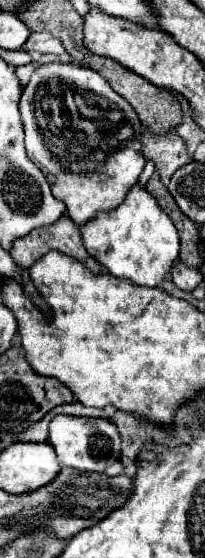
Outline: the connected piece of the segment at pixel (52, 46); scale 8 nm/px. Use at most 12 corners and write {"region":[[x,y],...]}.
{"region":[[31,33],[25,51],[65,53],[51,33]]}

